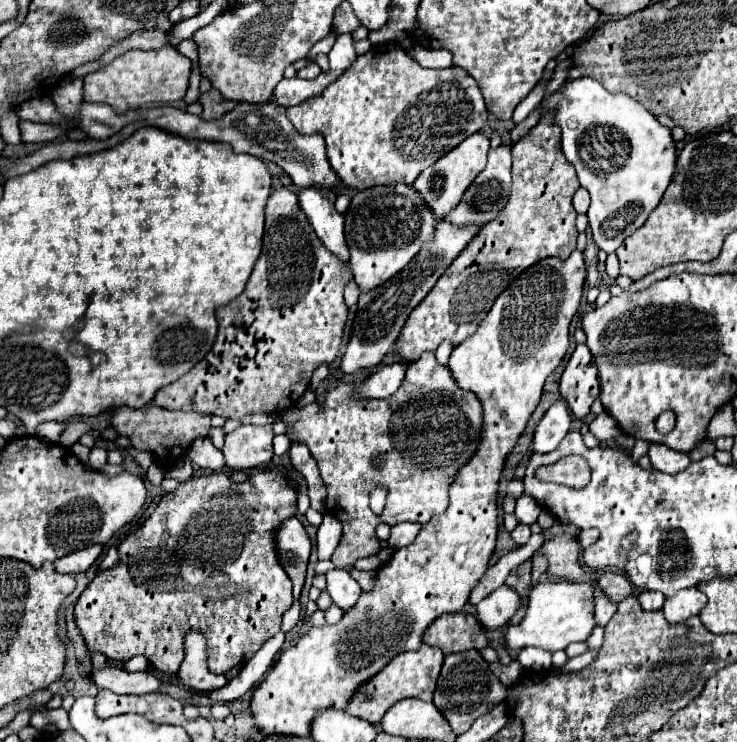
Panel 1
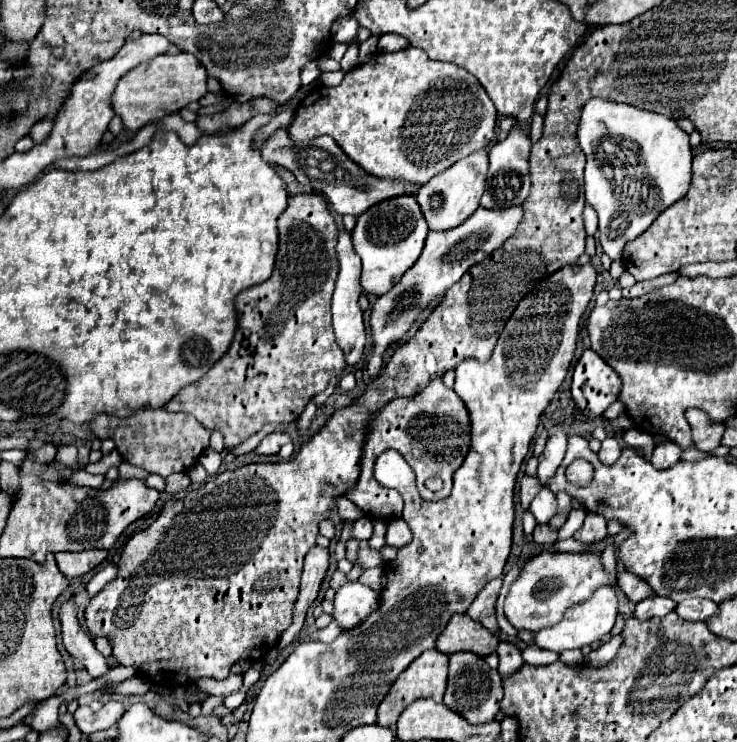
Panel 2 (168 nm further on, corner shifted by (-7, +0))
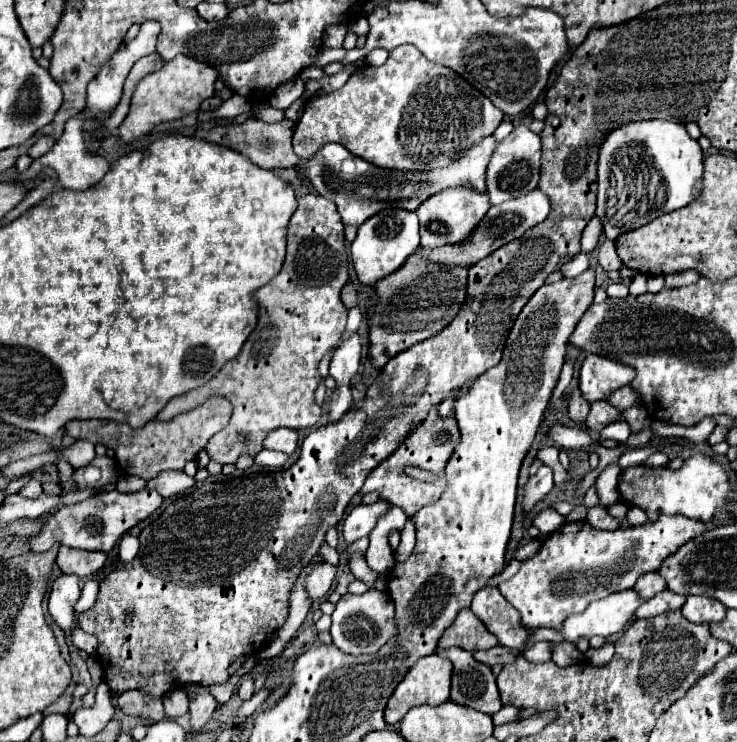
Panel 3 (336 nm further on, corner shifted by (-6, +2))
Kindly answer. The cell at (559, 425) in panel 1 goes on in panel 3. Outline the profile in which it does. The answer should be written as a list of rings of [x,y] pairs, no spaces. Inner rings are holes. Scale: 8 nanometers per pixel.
[[[541,465],[539,471],[533,475],[533,479],[527,479],[525,483],[525,495],[523,495],[523,513],[531,513],[533,507],[553,489],[553,471],[547,465]]]

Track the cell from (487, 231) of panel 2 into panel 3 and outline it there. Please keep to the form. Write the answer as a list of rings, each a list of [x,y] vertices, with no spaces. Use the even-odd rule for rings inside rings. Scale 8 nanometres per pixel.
[[[535,189],[523,197],[499,203],[499,205],[491,205],[489,213],[485,215],[485,219],[481,221],[481,225],[475,229],[475,233],[471,235],[471,239],[465,245],[457,245],[457,247],[441,247],[441,249],[425,249],[427,259],[437,261],[437,263],[449,263],[449,265],[475,265],[477,261],[485,259],[487,255],[491,255],[493,251],[497,251],[501,245],[507,245],[513,239],[519,239],[527,229],[535,227],[537,223],[545,221],[549,215],[549,197]]]

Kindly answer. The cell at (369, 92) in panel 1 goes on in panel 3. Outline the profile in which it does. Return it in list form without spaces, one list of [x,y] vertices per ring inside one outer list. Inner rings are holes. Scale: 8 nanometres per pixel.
[[[399,45],[389,53],[389,59],[381,67],[365,65],[357,69],[349,81],[329,95],[307,101],[303,117],[295,125],[293,151],[301,159],[311,159],[323,145],[339,143],[361,159],[383,169],[435,169],[457,161],[467,149],[477,145],[483,137],[489,137],[503,121],[501,109],[497,109],[483,93],[471,87],[463,77],[449,67],[427,61],[413,45]]]

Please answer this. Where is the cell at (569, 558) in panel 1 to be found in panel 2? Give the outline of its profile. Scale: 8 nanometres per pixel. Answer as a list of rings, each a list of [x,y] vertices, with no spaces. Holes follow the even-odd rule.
[[[588,515],[584,525],[574,533],[574,539],[580,543],[598,543],[606,537],[606,519],[600,515]]]

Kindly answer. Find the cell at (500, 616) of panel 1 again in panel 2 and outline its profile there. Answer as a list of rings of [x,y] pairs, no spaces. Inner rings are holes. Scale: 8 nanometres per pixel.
[[[540,553],[532,557],[520,571],[520,579],[512,583],[506,603],[504,615],[516,629],[540,631],[544,627],[552,627],[564,615],[564,611],[572,603],[586,601],[598,587],[608,585],[610,577],[602,569],[600,555],[588,553]]]

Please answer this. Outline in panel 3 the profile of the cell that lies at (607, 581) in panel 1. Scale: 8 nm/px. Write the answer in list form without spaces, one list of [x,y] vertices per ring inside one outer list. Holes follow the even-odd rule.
[[[645,573],[639,581],[637,581],[637,585],[635,585],[635,591],[647,601],[647,599],[651,599],[651,597],[655,597],[657,593],[661,593],[661,591],[665,591],[667,589],[667,583],[663,581],[663,577],[659,575],[659,573]]]

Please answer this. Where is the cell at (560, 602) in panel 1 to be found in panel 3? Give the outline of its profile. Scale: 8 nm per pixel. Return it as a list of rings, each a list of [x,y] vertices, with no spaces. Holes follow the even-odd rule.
[[[633,589],[611,593],[601,601],[593,601],[585,613],[571,615],[559,631],[569,643],[575,643],[577,639],[591,639],[593,635],[615,635],[635,619],[635,611],[641,603],[641,597],[633,593]]]

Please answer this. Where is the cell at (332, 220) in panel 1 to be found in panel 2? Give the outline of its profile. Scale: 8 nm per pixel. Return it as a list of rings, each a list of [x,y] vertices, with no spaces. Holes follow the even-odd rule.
[[[342,227],[338,229],[336,253],[338,253],[340,271],[338,271],[338,279],[336,279],[336,287],[334,287],[334,295],[332,295],[332,325],[334,325],[336,341],[338,341],[338,345],[342,347],[344,355],[346,355],[346,365],[354,365],[354,363],[358,363],[358,359],[364,351],[364,343],[366,343],[362,309],[358,307],[358,297],[362,293],[362,287],[360,287],[362,261],[360,261],[360,257],[356,255],[356,251],[352,247],[352,233],[342,229]]]

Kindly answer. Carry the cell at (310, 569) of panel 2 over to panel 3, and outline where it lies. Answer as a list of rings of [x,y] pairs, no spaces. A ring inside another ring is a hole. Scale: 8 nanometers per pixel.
[[[317,563],[313,567],[313,571],[309,573],[309,577],[305,581],[307,593],[313,601],[319,601],[321,597],[325,597],[329,593],[333,579],[335,579],[335,573],[337,573],[337,569],[329,563]]]

